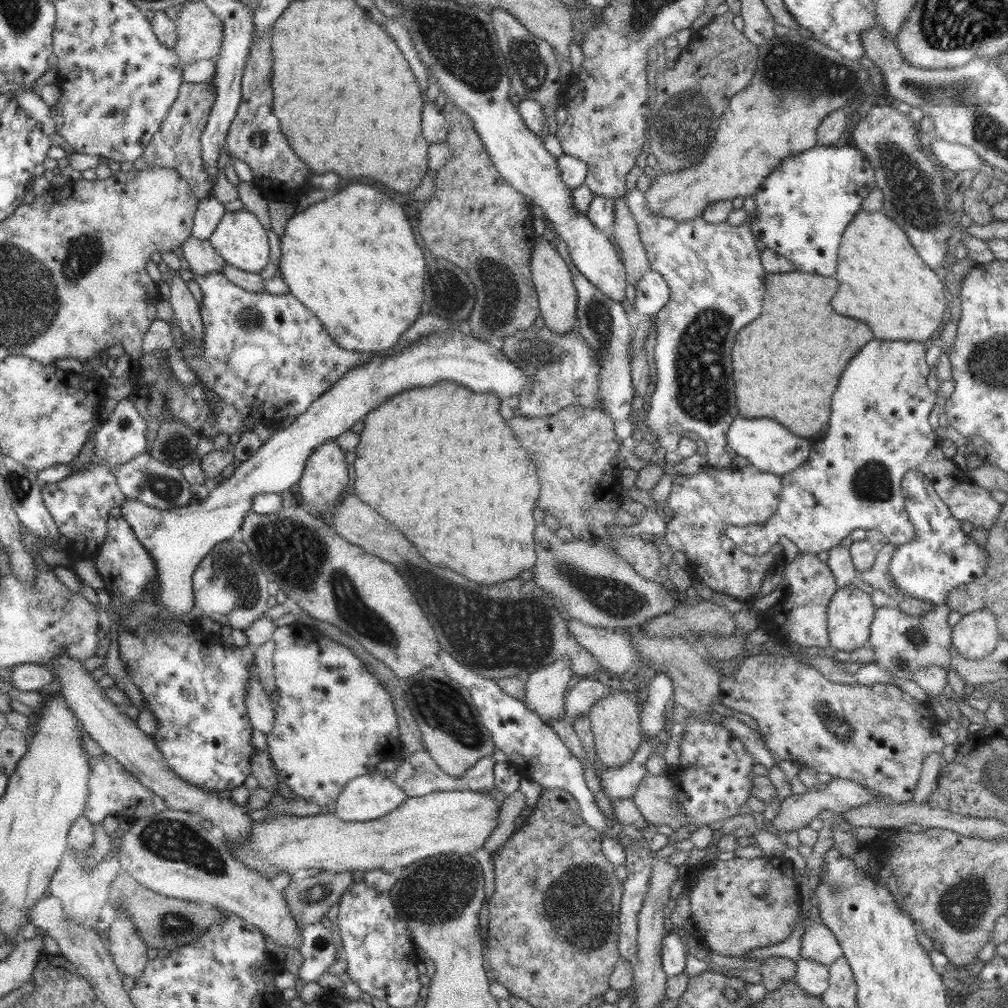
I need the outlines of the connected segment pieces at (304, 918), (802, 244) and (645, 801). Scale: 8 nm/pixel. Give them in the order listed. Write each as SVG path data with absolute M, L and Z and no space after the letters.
M321 871L314 877L291 880L283 890L283 896L300 926L316 924L332 904L339 902L351 882L352 874L349 872Z
M845 143L836 146L814 146L808 151L800 152L800 154L796 154L796 156L788 156L788 158L781 160L780 164L776 165L776 170L774 170L772 174L768 174L766 180L760 184L760 188L752 195L755 200L756 210L751 220L751 230L753 230L757 240L761 240L762 243L766 245L766 249L772 250L780 254L784 259L790 261L794 270L800 270L810 274L820 274L820 276L834 276L837 270L837 257L842 233L845 231L848 224L850 224L854 215L860 211L861 202L866 198L867 193L874 188L876 188L874 171L872 171L869 161L864 159L864 155L861 151Z
M644 775L632 799L648 823L666 824L674 830L688 824L677 800L677 788L668 776Z

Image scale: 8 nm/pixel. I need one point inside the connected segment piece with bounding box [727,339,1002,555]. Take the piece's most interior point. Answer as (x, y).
(878, 430)

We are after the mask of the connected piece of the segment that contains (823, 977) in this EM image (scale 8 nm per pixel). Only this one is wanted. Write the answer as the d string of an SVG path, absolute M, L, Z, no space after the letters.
M801 958L796 964L795 983L808 994L820 996L829 985L829 968L809 958Z

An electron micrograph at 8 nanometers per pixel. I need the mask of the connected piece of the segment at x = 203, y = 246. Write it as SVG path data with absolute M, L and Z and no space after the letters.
M191 236L181 248L182 256L194 275L221 272L221 268L227 263L211 246L209 240L198 240Z

